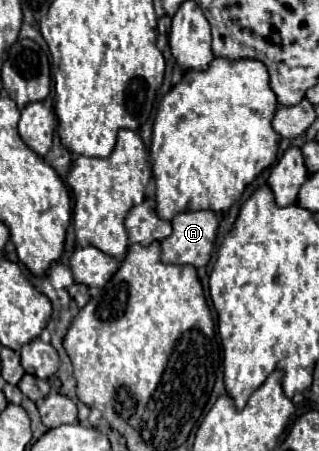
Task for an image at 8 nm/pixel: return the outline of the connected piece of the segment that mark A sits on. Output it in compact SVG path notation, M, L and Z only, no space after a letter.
M183 212L177 214L171 224L171 236L161 242L161 262L191 264L195 268L207 266L219 226L215 212Z

